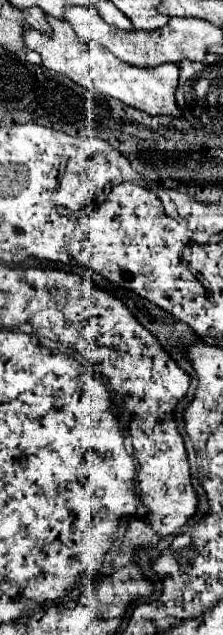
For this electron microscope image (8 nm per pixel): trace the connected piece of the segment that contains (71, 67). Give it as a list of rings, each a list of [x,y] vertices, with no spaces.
[[[47,16],[53,36],[43,36],[37,30],[25,30],[25,44],[27,48],[35,50],[43,58],[43,66],[59,72],[63,76],[69,76],[75,84],[81,84],[87,90],[97,90],[105,96],[117,98],[123,104],[141,110],[151,116],[171,116],[181,118],[183,112],[177,108],[175,92],[177,92],[177,80],[179,80],[179,66],[175,64],[161,64],[159,68],[137,68],[123,64],[119,58],[115,58],[107,50],[91,50],[85,40],[77,36],[77,32],[71,28],[65,20],[55,20]]]

